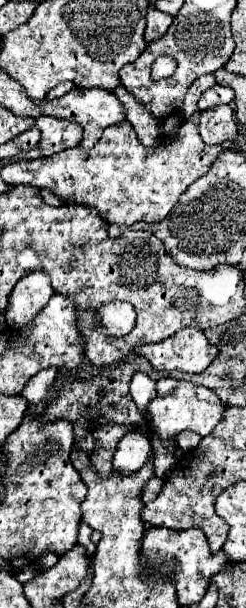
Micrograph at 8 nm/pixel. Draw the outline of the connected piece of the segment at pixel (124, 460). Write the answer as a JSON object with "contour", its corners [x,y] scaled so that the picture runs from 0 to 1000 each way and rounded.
{"contour":[[[557,707],[516,711],[467,740],[459,770],[484,776],[557,776],[614,747],[614,727]]]}

